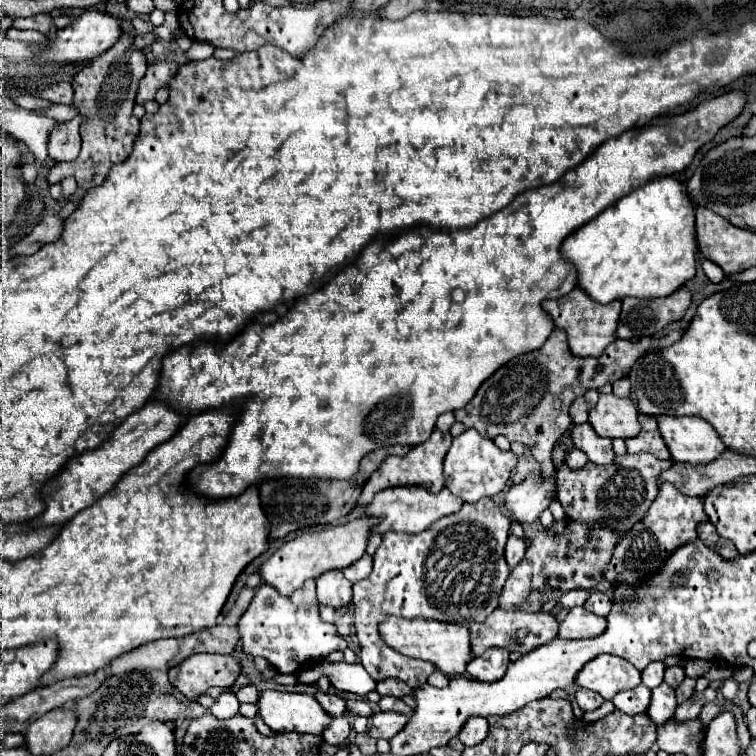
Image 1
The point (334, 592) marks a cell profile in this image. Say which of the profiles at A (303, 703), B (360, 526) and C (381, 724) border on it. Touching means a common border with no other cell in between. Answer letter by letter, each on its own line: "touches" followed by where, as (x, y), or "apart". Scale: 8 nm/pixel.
A: apart
B: touches (329, 570)
C: apart

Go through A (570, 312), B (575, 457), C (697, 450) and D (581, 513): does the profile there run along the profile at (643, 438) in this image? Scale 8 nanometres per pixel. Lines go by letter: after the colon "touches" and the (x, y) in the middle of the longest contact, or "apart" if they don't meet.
A: apart
B: apart
C: touches (662, 438)
D: touches (650, 453)

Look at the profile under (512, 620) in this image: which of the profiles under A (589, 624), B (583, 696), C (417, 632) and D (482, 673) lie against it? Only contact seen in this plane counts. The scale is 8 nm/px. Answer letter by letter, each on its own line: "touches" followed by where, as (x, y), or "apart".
A: touches (558, 628)
B: apart
C: touches (469, 642)
D: touches (491, 647)

